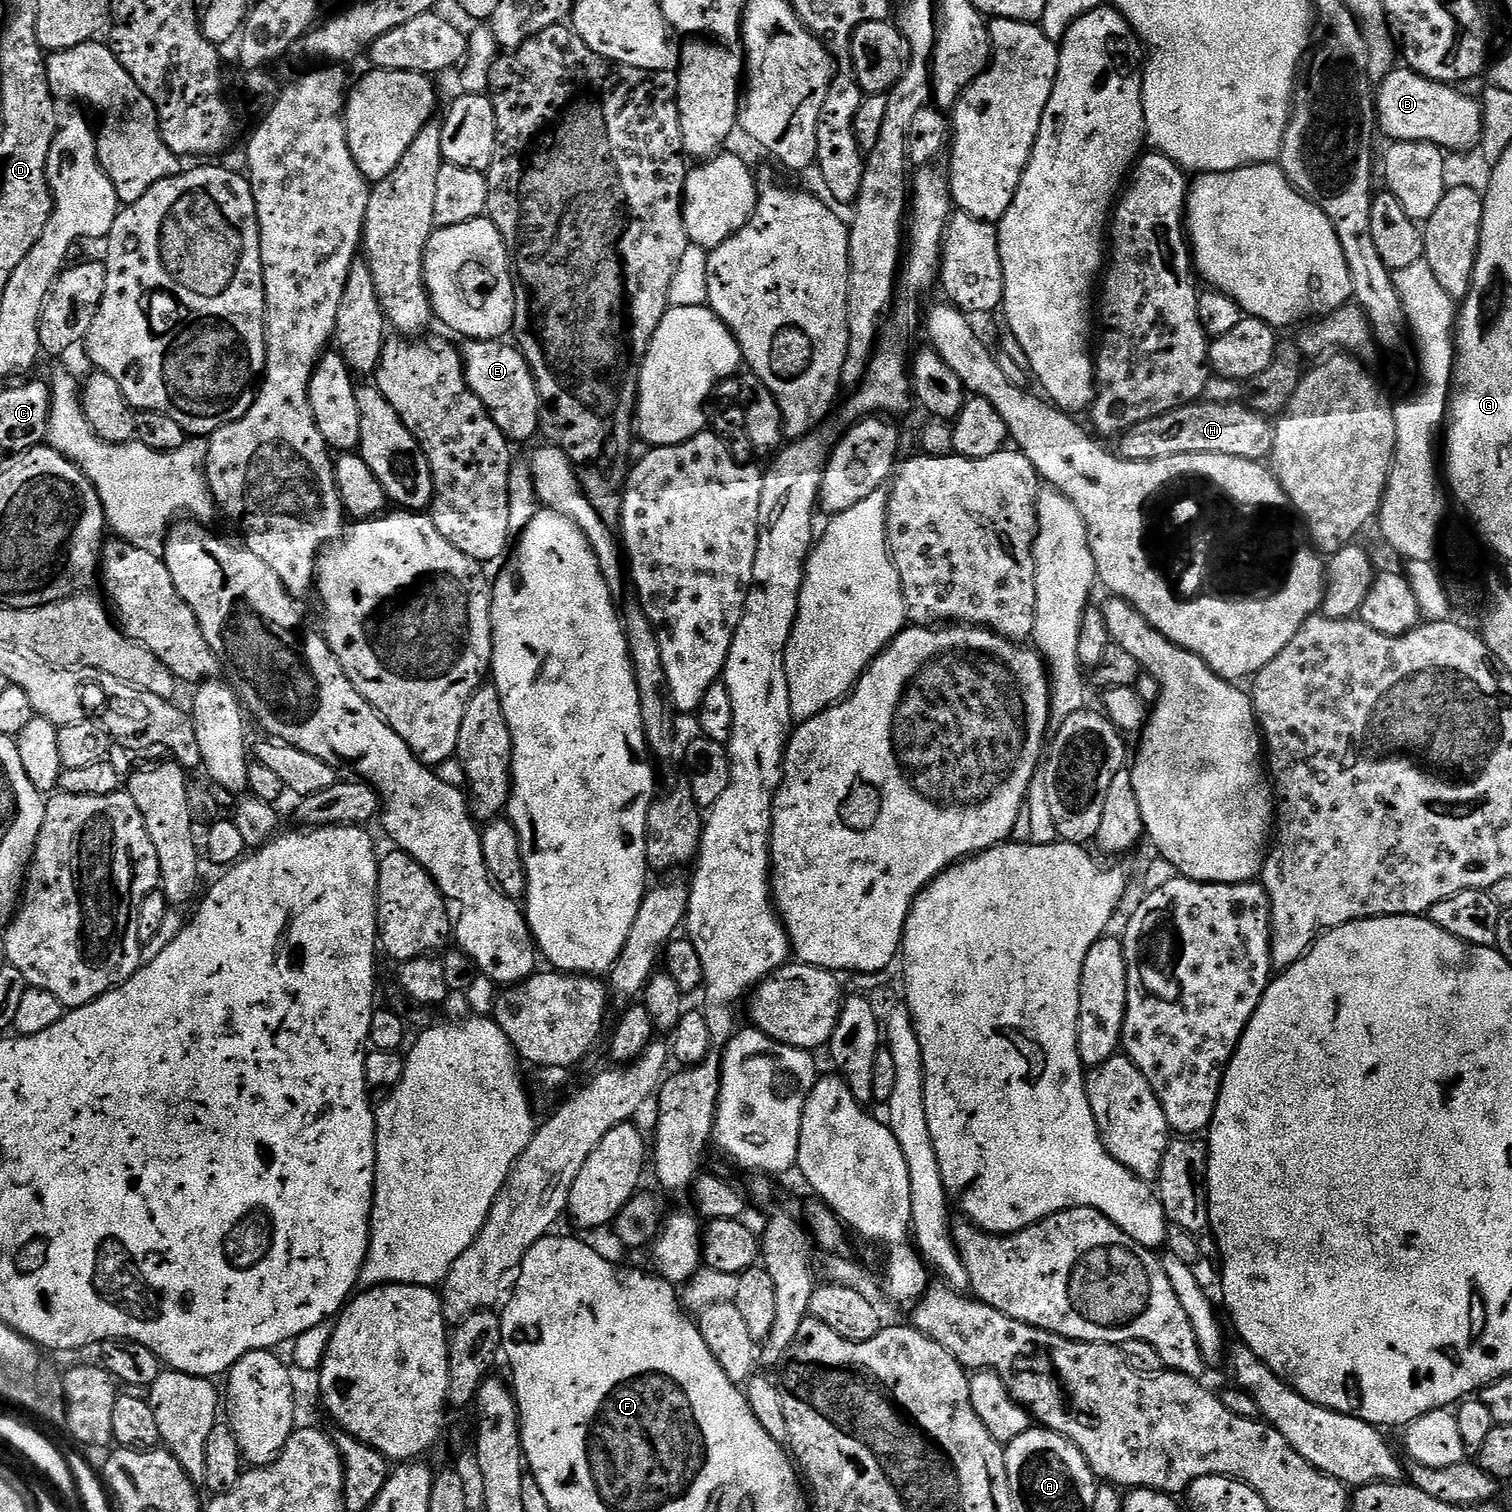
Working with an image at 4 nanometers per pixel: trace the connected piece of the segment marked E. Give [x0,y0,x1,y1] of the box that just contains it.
[460,339,540,443]

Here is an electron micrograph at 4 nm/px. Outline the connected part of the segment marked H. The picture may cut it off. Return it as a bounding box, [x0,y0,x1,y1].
[1118,402,1274,462]

